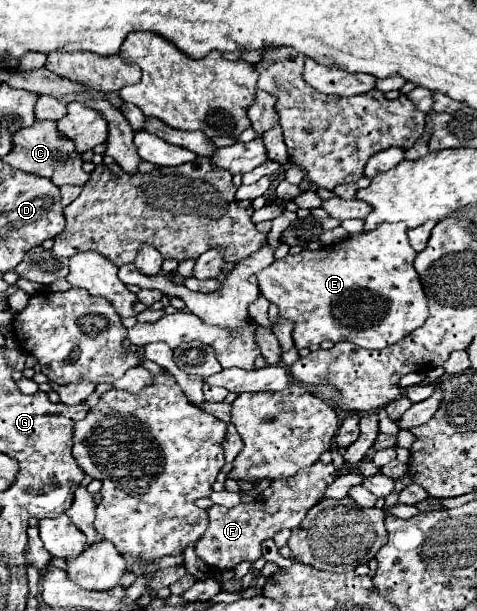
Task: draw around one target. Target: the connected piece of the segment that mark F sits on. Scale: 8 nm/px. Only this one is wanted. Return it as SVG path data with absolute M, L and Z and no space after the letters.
M315 462L313 466L301 470L293 478L283 478L273 482L273 496L259 502L249 504L237 504L235 508L223 508L223 506L211 506L209 512L209 528L195 544L195 552L205 564L227 570L235 568L239 562L249 560L255 562L261 558L261 542L267 538L273 538L283 528L295 528L301 524L305 514L313 504L317 504L323 498L325 488L337 478L337 468L333 464Z

